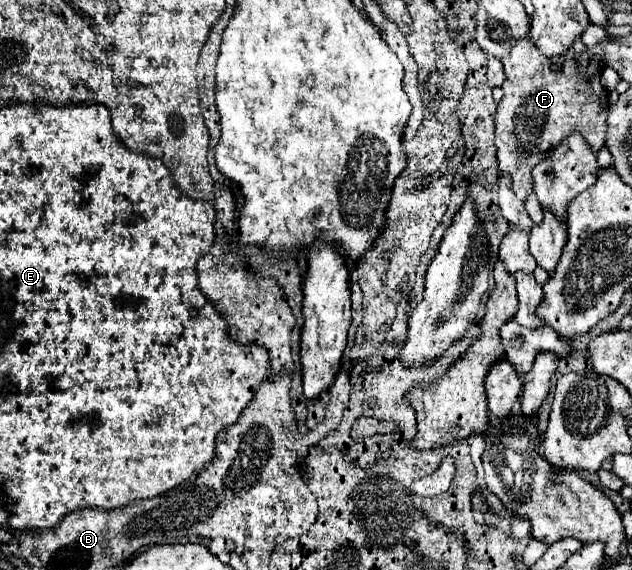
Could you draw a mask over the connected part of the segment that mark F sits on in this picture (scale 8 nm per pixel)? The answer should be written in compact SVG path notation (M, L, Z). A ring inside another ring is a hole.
M525 37L501 59L505 67L505 95L495 115L495 147L499 173L509 173L513 177L513 191L521 201L533 191L531 169L541 163L563 137L581 131L595 153L605 145L609 97L607 89L601 85L603 63L593 49L585 49L579 55L567 49L565 57L561 69L555 71L551 61L539 53L529 37Z

